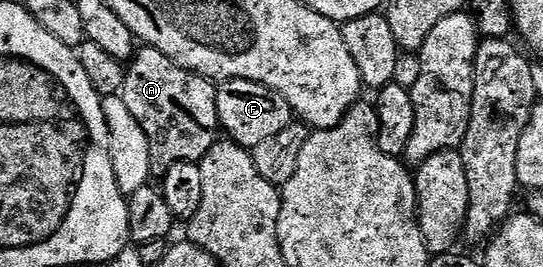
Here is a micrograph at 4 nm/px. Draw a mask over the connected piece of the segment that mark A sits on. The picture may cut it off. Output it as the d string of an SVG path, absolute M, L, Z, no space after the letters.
M140 47L129 61L122 97L149 138L151 170L162 178L178 160L200 161L220 139L216 85L205 76L173 63L161 50Z

